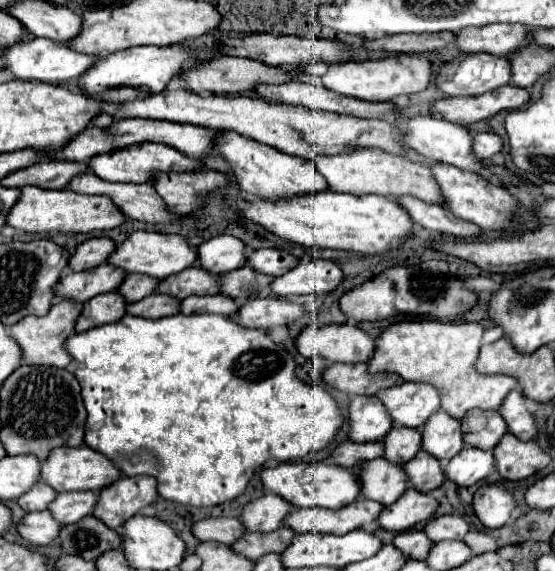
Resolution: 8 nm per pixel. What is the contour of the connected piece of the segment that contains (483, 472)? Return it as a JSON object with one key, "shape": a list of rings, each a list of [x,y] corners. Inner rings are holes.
{"shape":[[[465,447],[457,457],[453,457],[447,465],[447,479],[457,485],[475,485],[477,481],[487,479],[487,475],[495,469],[495,457],[491,451],[483,451],[477,447]]]}

